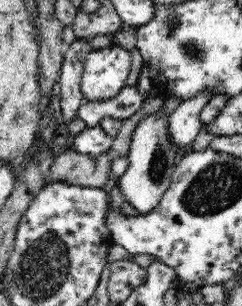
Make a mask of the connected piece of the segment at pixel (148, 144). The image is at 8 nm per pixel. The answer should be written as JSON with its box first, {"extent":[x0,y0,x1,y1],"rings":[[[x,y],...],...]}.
{"extent":[119,107,179,215],"rings":[[[161,107],[141,117],[132,129],[131,141],[125,154],[128,161],[127,169],[123,175],[120,175],[119,188],[123,194],[123,201],[134,207],[137,215],[153,213],[173,180],[179,147],[171,138],[169,117]]]}

